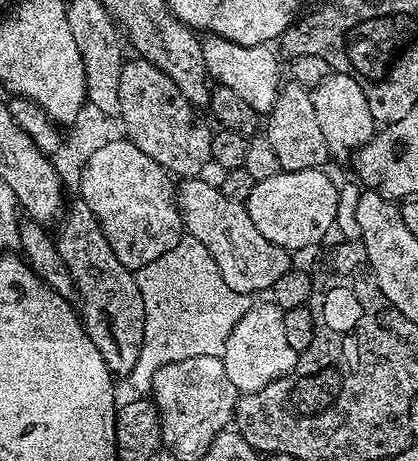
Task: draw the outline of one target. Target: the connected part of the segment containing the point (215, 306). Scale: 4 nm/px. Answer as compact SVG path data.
M188 236L182 237L171 252L163 252L159 260L151 260L151 264L141 267L136 271L139 292L143 296L143 312L145 313L145 335L143 336L143 348L139 352L139 360L133 371L127 375L127 382L130 382L138 395L145 396L150 393L151 379L156 370L163 368L173 361L187 360L195 356L222 357L227 344L227 336L243 320L245 313L249 311L250 299L244 294L227 288L211 252L199 244L199 240Z

